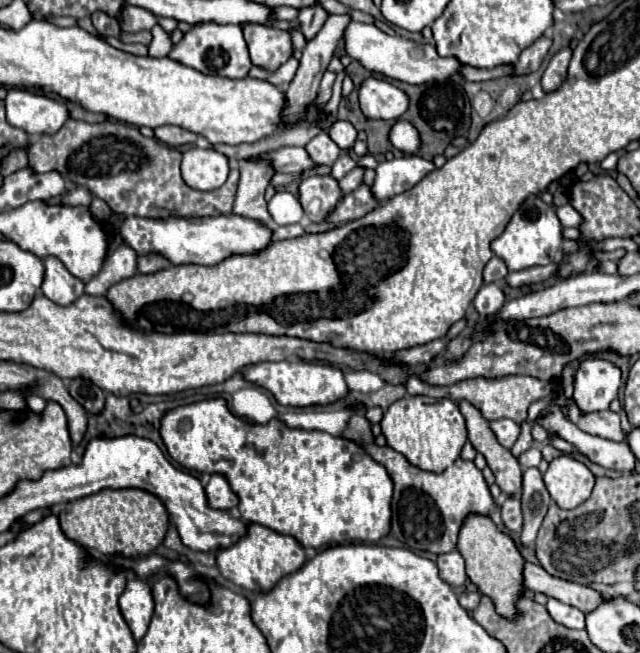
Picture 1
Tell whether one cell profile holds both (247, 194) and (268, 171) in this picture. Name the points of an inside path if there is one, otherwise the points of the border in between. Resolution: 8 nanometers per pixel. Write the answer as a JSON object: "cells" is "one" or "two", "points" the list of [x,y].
{"cells":"one","points":[[254,178]]}

